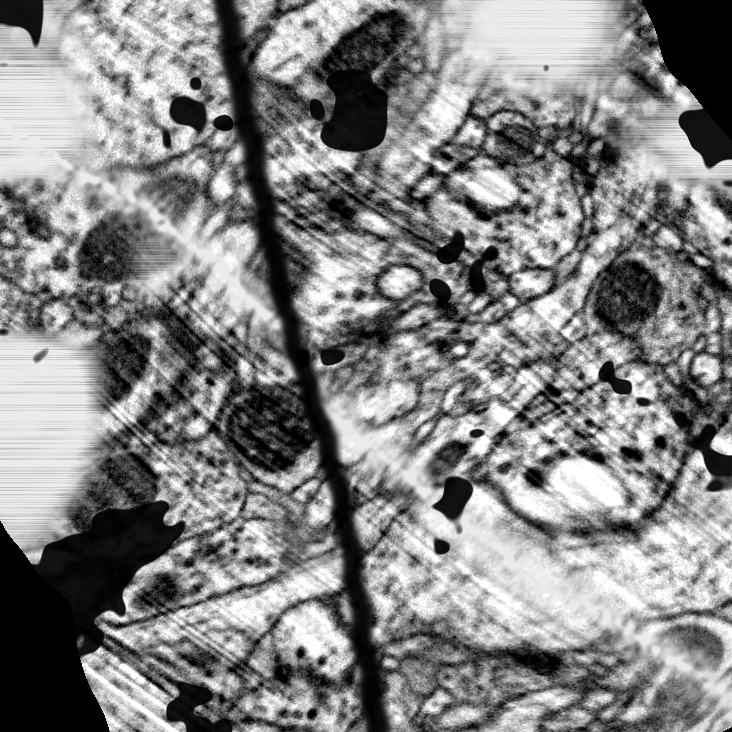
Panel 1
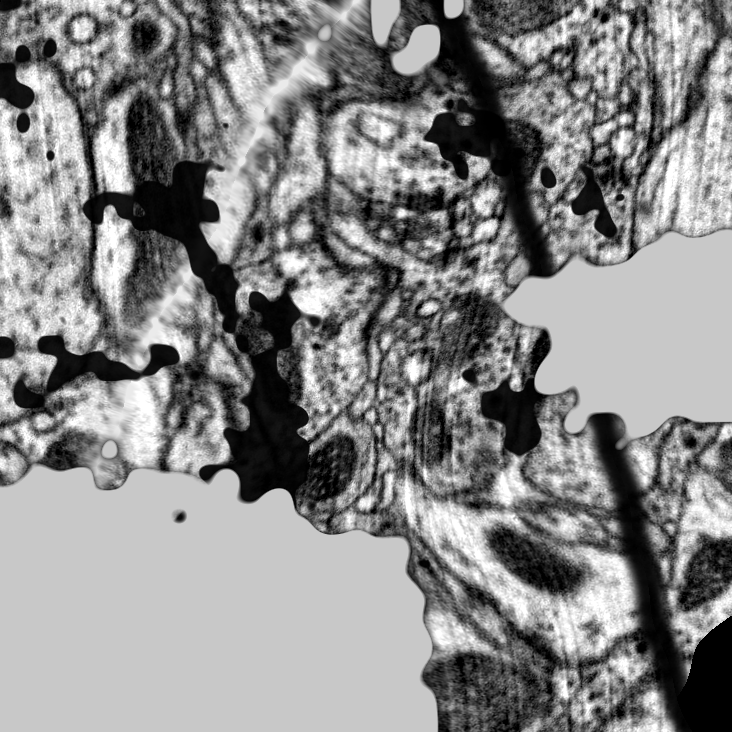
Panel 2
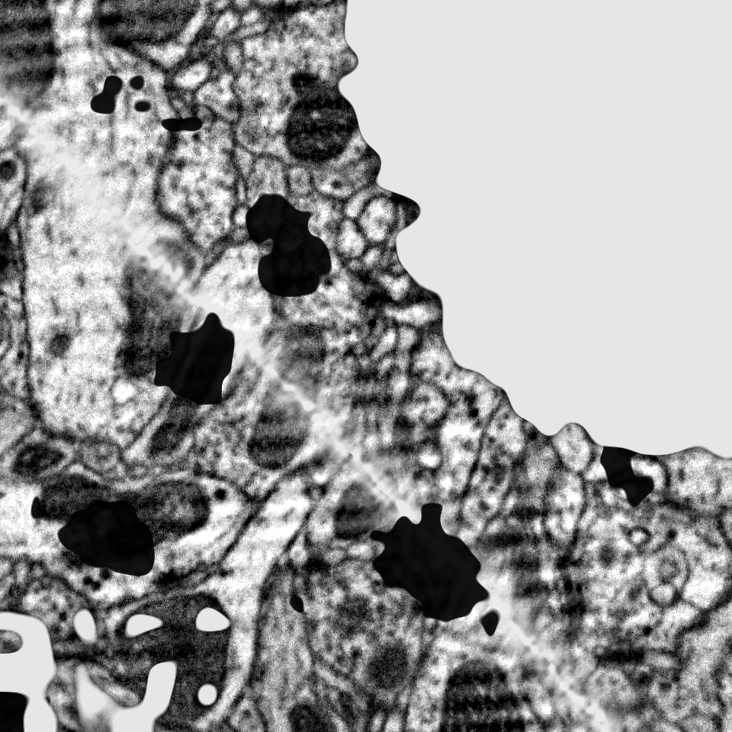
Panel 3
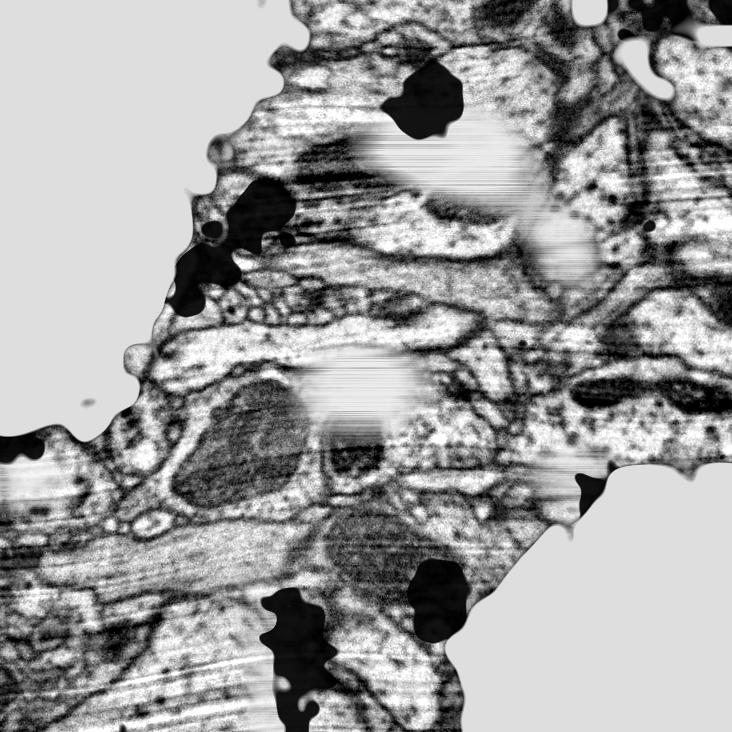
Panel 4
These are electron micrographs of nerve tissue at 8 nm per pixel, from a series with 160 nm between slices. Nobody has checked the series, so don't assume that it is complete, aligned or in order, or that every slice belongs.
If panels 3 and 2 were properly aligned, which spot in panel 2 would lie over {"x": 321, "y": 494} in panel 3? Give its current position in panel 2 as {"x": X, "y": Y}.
{"x": 363, "y": 475}

